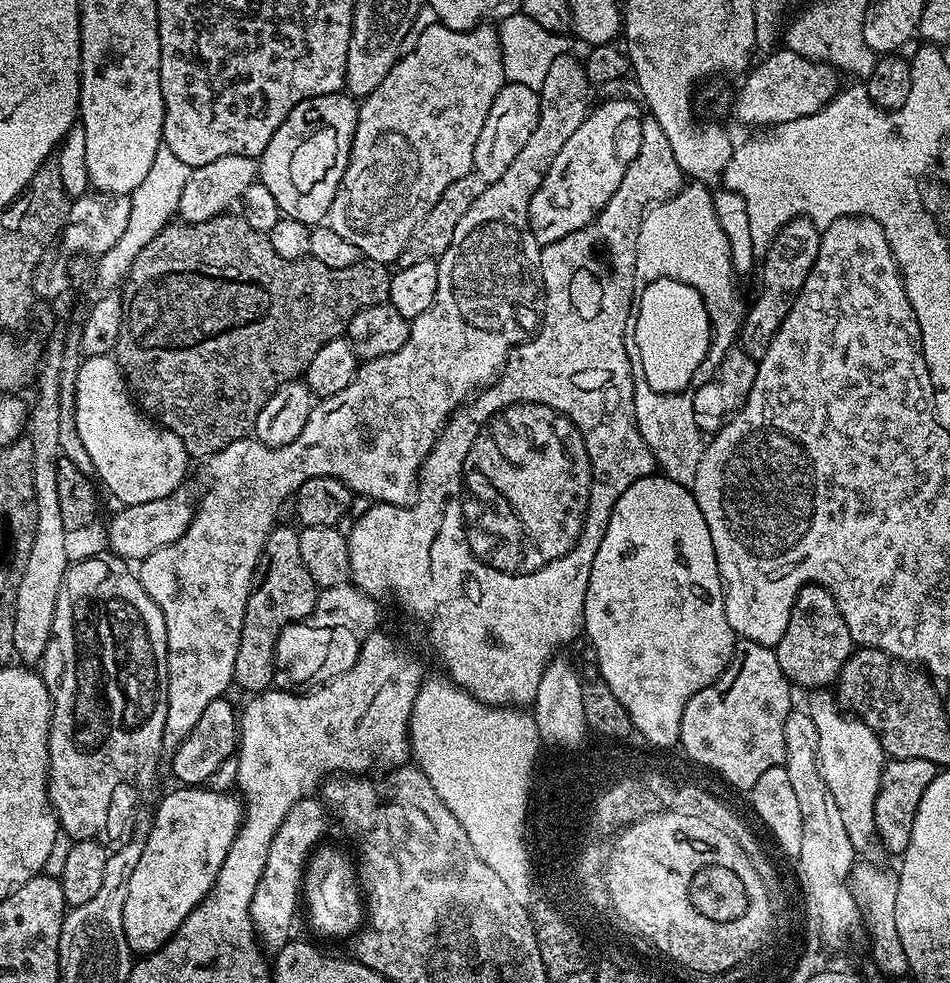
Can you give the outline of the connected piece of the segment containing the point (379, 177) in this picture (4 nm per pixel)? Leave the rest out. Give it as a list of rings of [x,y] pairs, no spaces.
[[[433,26],[423,31],[413,52],[401,55],[390,70],[390,74],[386,74],[382,86],[378,86],[378,90],[374,90],[369,96],[363,97],[362,103],[359,105],[356,113],[356,133],[352,143],[352,153],[348,159],[348,169],[344,171],[342,187],[334,194],[334,202],[326,217],[327,227],[332,228],[334,234],[342,234],[342,238],[346,238],[346,242],[354,242],[354,246],[358,246],[361,257],[385,266],[395,262],[408,245],[408,239],[412,237],[414,230],[422,222],[422,218],[426,218],[426,214],[442,198],[442,194],[446,194],[446,190],[454,182],[458,182],[458,178],[473,171],[474,148],[478,146],[478,134],[482,134],[482,126],[486,126],[490,106],[494,106],[494,98],[505,83],[504,63],[500,60],[500,37],[495,27],[477,26],[471,28],[469,32],[459,32],[443,26]]]

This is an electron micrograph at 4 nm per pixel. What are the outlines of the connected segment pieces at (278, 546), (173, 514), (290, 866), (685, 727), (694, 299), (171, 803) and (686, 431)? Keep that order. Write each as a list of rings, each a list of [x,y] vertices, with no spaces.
[[[292,526],[273,527],[266,538],[260,561],[256,564],[256,577],[252,580],[246,614],[243,615],[242,638],[234,662],[233,683],[248,691],[248,694],[259,694],[273,685],[278,640],[281,641],[284,627],[309,619],[309,615],[318,608],[320,592],[302,560],[300,533],[296,528],[288,527]]]
[[[177,490],[154,502],[130,504],[119,510],[121,512],[108,524],[108,544],[118,555],[139,562],[158,550],[169,548],[186,534],[194,515],[194,500],[184,490]]]
[[[314,796],[304,797],[291,807],[290,813],[271,840],[263,876],[251,900],[253,929],[261,945],[270,952],[284,948],[292,938],[290,932],[296,904],[300,902],[306,863],[313,848],[323,839],[321,836],[326,828],[326,818],[323,806],[316,799]]]
[[[744,640],[739,645],[731,664],[710,686],[698,690],[684,707],[680,727],[679,747],[688,751],[692,760],[704,768],[713,768],[724,780],[736,788],[750,790],[766,770],[777,767],[784,758],[784,727],[789,712],[793,711],[793,685],[778,666],[775,651],[769,645]]]
[[[662,278],[640,290],[638,300],[634,308],[635,315],[637,312],[642,319],[649,319],[649,326],[656,328],[656,332],[652,328],[646,329],[644,337],[636,344],[637,350],[644,355],[638,360],[638,368],[648,372],[648,380],[652,380],[656,388],[680,388],[680,384],[692,376],[692,368],[700,364],[700,356],[704,356],[704,344],[714,344],[714,337],[708,330],[712,323],[705,313],[704,299],[690,285]]]
[[[176,786],[173,792],[168,792],[164,796],[164,801],[156,808],[156,821],[152,824],[148,836],[144,840],[144,849],[142,850],[142,858],[138,858],[138,866],[134,866],[134,874],[130,878],[130,890],[126,890],[126,906],[122,906],[122,930],[126,934],[126,942],[132,947],[133,953],[147,954],[149,952],[157,952],[159,948],[164,947],[164,943],[172,938],[172,935],[179,930],[182,922],[188,917],[193,910],[206,900],[212,888],[216,884],[216,879],[220,873],[220,868],[226,862],[226,858],[230,854],[230,846],[234,842],[234,838],[240,833],[240,825],[242,823],[242,804],[235,795],[229,794],[227,791],[213,792],[208,786]]]
[[[641,372],[635,373],[634,410],[636,425],[656,459],[659,471],[669,480],[677,480],[685,486],[691,485],[700,469],[700,460],[706,451],[706,440],[703,440],[702,429],[694,416],[688,416],[688,404],[680,404],[680,400],[667,401],[665,397],[656,396],[644,381]]]

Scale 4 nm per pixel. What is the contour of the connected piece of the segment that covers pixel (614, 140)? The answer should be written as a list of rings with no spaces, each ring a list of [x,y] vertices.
[[[622,98],[602,103],[589,113],[582,126],[574,132],[573,137],[562,146],[561,153],[554,158],[546,178],[542,180],[542,186],[535,191],[530,202],[528,221],[536,242],[543,246],[561,240],[570,231],[585,228],[593,223],[607,209],[609,201],[613,199],[622,178],[625,177],[630,162],[640,152],[644,137],[644,112],[641,105],[638,102],[637,104]]]

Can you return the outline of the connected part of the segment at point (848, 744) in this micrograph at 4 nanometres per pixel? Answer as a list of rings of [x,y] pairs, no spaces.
[[[828,694],[817,695],[820,697],[810,707],[812,721],[818,730],[820,773],[830,794],[834,794],[834,802],[838,802],[838,811],[842,814],[842,822],[846,822],[852,844],[857,850],[864,850],[877,839],[876,801],[880,798],[880,785],[884,779],[886,753],[869,724],[845,711],[835,695],[824,695]]]

